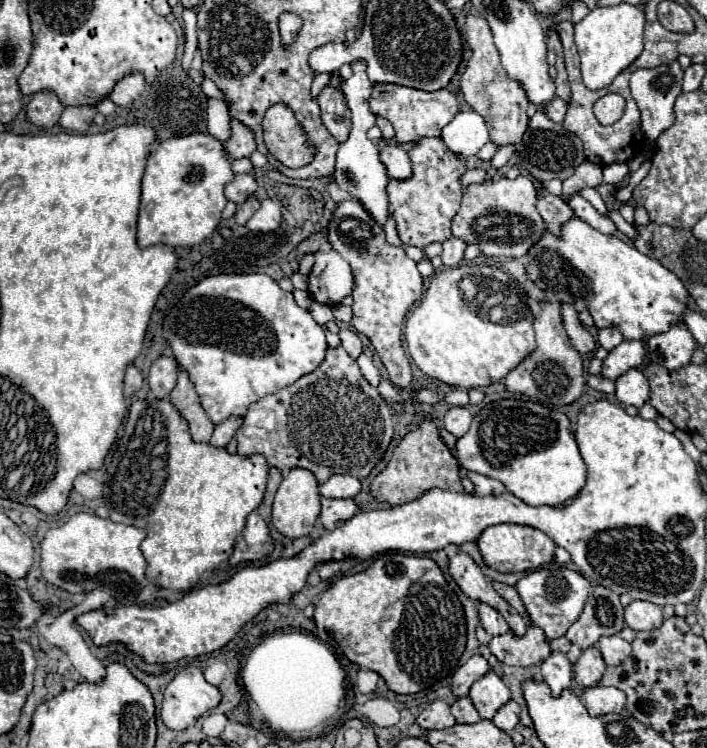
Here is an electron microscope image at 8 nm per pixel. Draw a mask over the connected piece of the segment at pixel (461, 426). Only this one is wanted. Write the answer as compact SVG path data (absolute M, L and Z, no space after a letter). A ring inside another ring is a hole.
M453 406L447 414L445 414L445 430L451 432L455 438L461 438L463 434L467 434L469 426L471 426L473 416L469 414L467 408L459 408Z

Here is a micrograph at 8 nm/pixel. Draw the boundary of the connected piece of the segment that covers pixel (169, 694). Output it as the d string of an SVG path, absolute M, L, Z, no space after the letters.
M189 666L181 670L167 686L161 718L171 730L185 730L193 726L201 714L213 710L219 702L219 688L205 680L201 668Z

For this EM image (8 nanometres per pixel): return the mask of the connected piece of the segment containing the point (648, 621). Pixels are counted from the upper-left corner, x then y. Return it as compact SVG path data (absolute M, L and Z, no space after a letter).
M635 600L625 608L625 624L639 632L639 630L655 630L663 622L663 612L659 606L651 602Z

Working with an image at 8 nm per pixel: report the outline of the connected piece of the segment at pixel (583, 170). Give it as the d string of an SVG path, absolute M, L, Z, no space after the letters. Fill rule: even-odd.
M583 162L575 174L571 178L567 178L563 182L563 198L567 200L569 196L573 196L575 192L579 192L581 188L585 186L599 186L603 182L603 174L601 174L601 168L595 166L593 162Z

